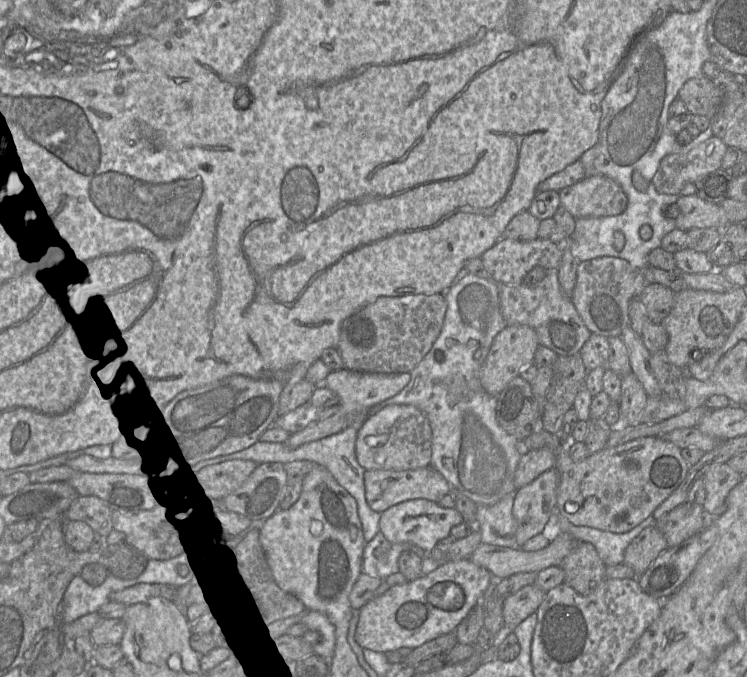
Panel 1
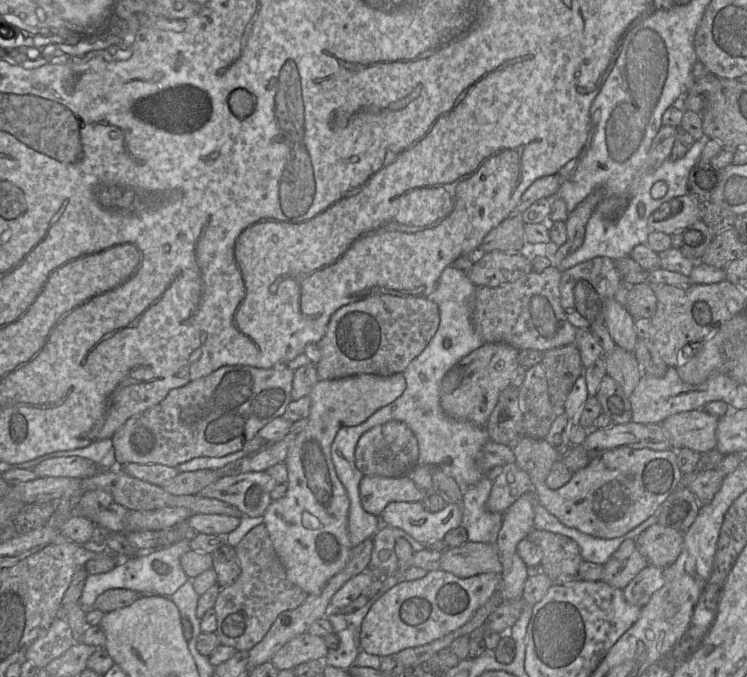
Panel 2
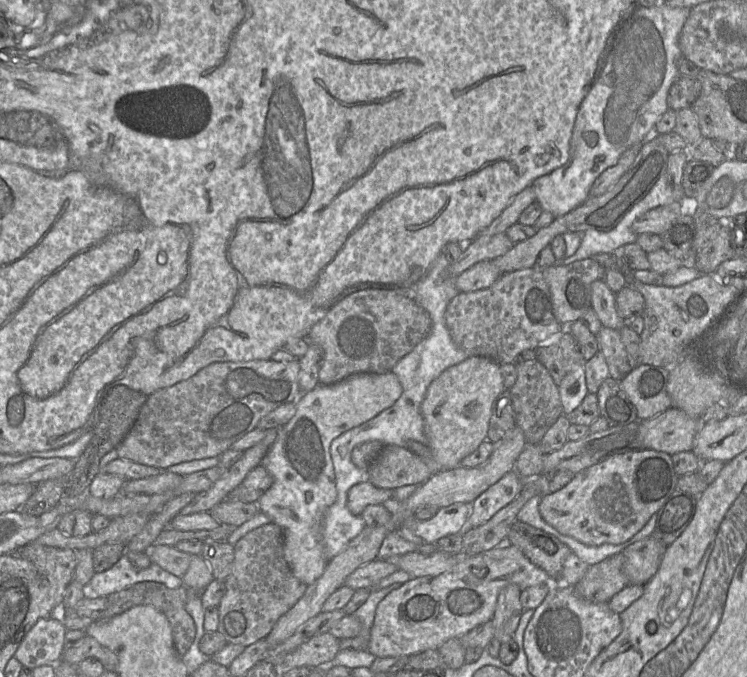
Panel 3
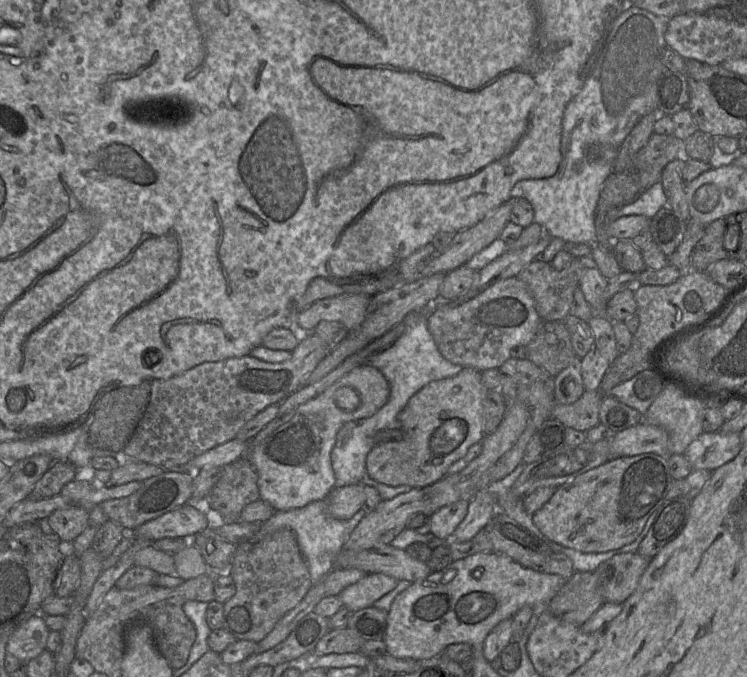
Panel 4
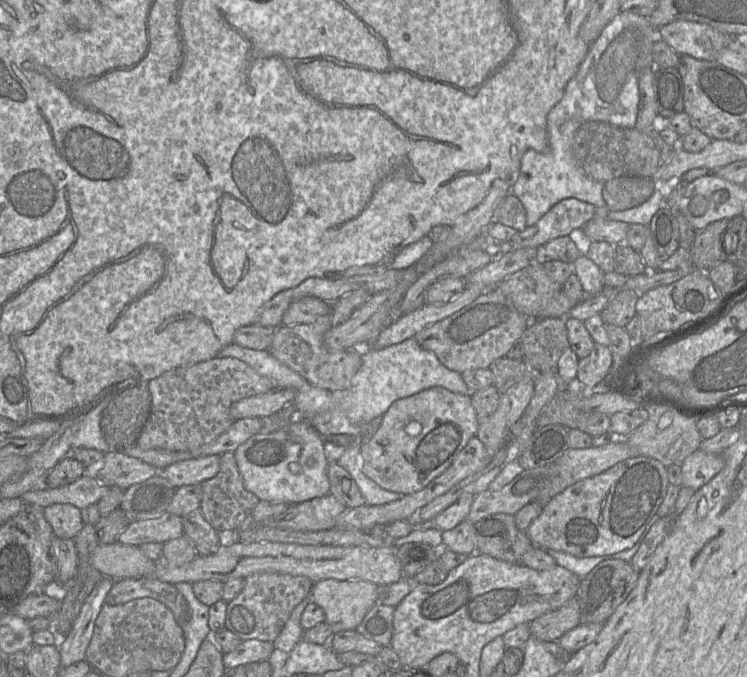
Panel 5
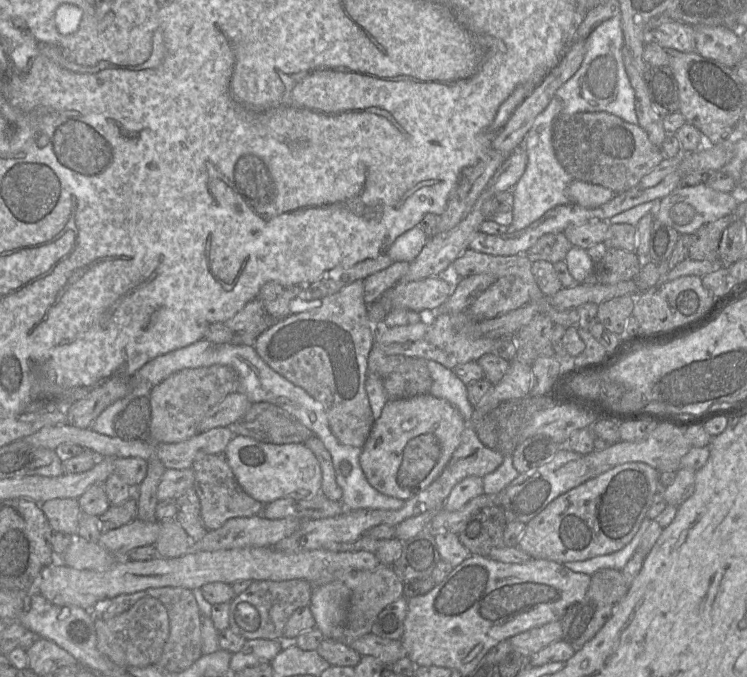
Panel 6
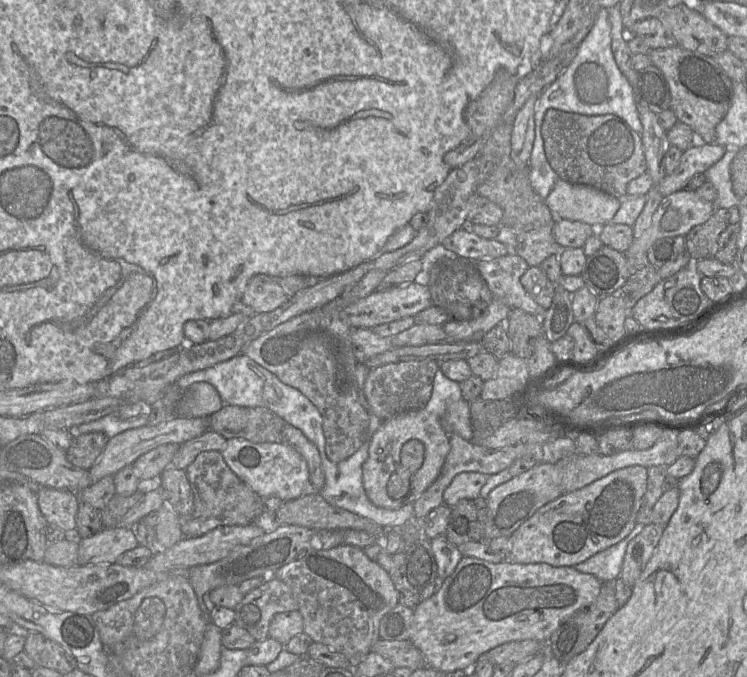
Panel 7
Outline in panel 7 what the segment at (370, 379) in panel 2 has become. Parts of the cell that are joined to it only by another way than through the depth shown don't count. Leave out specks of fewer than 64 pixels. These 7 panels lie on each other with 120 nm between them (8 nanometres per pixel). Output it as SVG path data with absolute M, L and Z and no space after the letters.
M231 438L221 454L234 474L264 500L286 502L313 492L305 459L287 444Z

